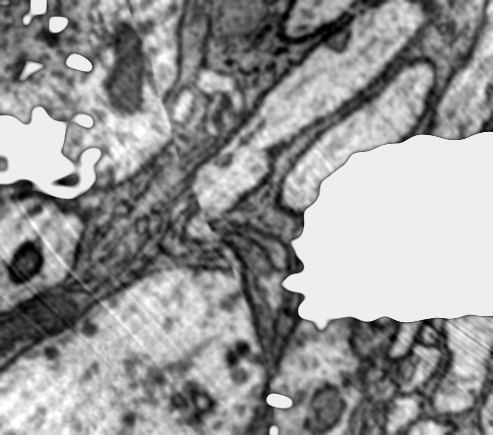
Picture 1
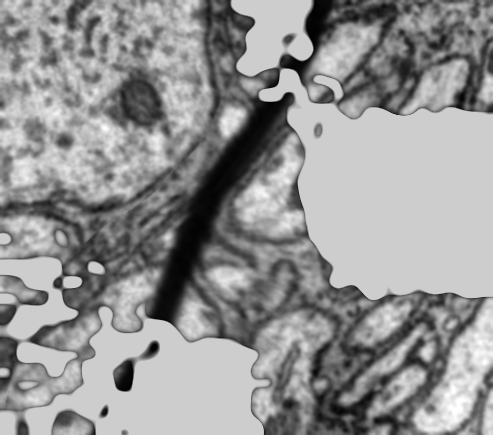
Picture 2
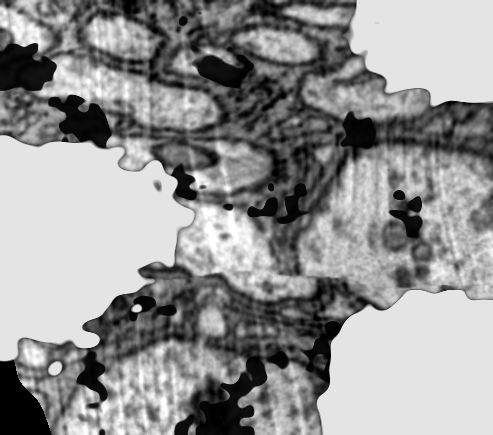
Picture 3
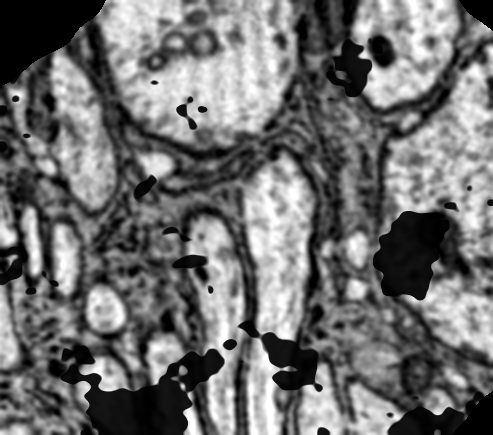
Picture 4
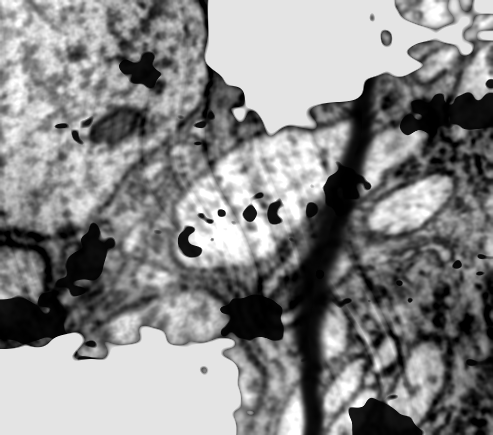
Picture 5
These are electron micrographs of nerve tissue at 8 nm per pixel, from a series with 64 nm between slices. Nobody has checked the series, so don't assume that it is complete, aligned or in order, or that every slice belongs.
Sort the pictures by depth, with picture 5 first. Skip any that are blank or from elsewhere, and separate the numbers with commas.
5, 3, 2, 4, 1

